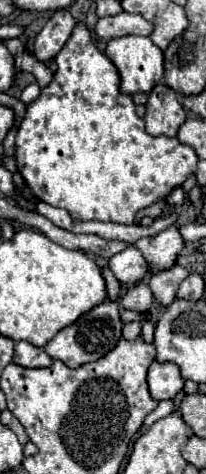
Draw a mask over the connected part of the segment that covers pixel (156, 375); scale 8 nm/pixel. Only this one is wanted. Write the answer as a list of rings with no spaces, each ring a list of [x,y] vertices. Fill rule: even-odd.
[[[152,363],[148,369],[148,387],[150,395],[156,401],[174,399],[178,391],[184,387],[184,379],[180,369],[174,363]]]

